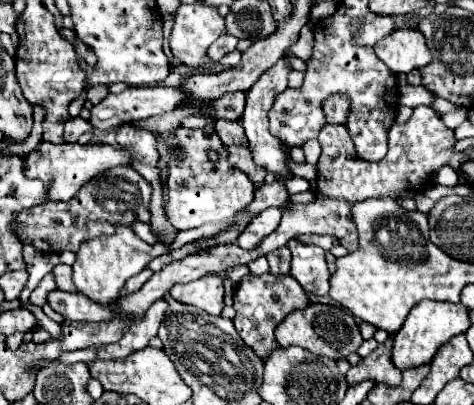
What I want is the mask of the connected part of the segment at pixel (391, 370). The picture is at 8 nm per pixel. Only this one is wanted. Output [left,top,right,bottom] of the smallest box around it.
[346,336,402,388]

